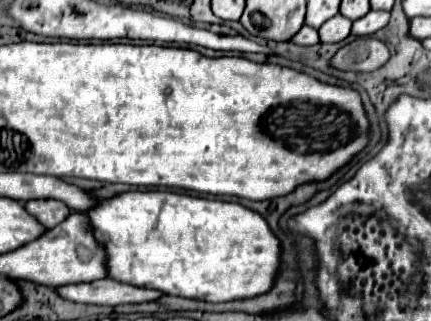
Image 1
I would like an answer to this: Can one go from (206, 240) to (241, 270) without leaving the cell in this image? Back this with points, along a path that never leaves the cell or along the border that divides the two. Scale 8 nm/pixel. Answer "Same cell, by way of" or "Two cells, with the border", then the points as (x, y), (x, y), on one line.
Same cell, by way of (226, 269)

